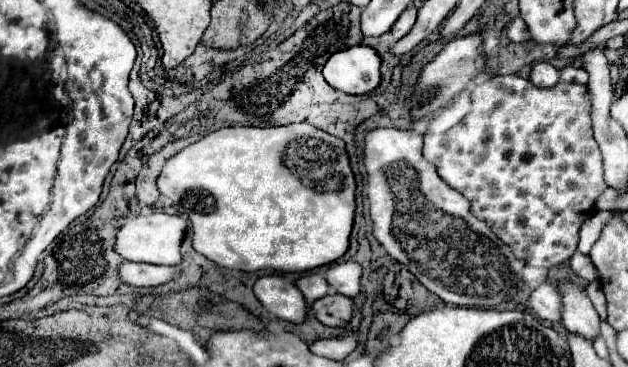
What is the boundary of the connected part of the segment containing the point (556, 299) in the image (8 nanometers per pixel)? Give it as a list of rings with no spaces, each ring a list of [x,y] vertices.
[[[542,283],[532,295],[530,295],[530,305],[532,309],[536,311],[536,315],[540,319],[546,319],[546,321],[560,321],[560,315],[562,315],[562,295],[560,291],[550,285],[550,283]]]

